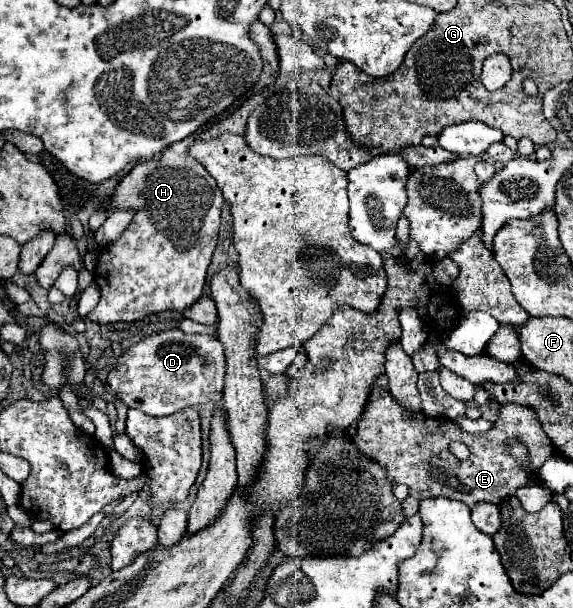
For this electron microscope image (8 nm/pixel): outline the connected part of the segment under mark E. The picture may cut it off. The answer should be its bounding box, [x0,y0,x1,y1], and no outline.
[352,388,554,508]

